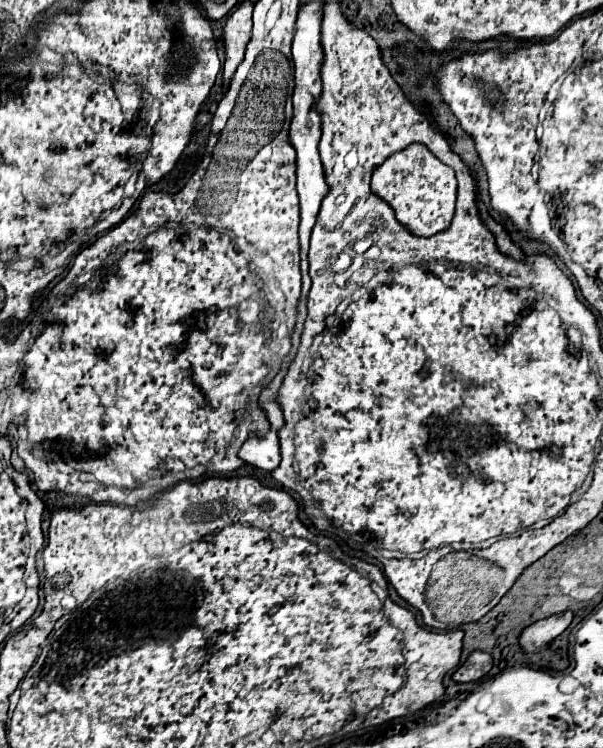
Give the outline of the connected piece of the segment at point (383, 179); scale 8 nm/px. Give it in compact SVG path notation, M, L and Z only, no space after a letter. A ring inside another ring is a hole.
M415 142L405 150L389 156L381 166L375 168L371 184L377 196L393 206L399 222L405 224L413 234L433 236L449 228L457 198L455 170L433 156L433 152L425 144Z

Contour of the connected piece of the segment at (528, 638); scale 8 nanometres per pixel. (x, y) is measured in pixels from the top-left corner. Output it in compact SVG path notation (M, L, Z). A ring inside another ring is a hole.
M565 610L561 614L553 614L549 618L537 620L535 624L527 626L519 636L519 646L523 652L533 654L543 650L551 640L555 640L573 620L573 612Z

